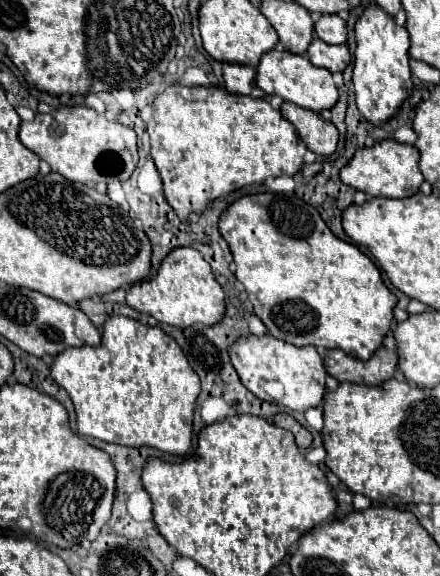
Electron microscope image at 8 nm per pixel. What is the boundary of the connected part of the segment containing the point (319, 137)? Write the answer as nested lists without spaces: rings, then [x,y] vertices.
[[[285,101],[281,105],[281,115],[293,123],[299,137],[307,145],[309,151],[317,155],[331,155],[339,141],[339,131],[331,121],[325,121],[319,113],[301,109],[299,105],[293,105]]]

